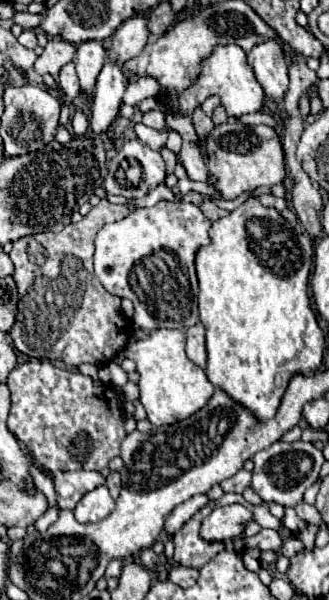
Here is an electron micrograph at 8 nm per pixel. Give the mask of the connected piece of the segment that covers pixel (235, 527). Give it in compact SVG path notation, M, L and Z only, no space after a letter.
M241 504L217 506L207 518L203 518L199 536L205 542L231 540L243 534L247 522L251 522L251 512L245 506Z

